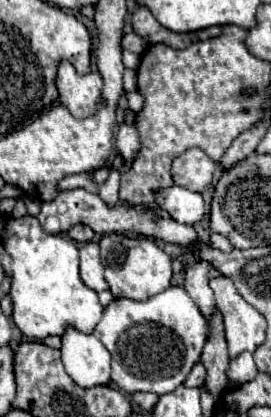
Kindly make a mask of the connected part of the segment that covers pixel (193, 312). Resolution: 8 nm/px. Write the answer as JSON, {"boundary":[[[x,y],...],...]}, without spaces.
{"boundary":[[[178,286],[164,290],[164,294],[148,302],[114,298],[94,328],[94,336],[112,354],[112,382],[128,394],[154,392],[158,396],[184,384],[192,366],[200,360],[208,332],[204,314],[186,290]]]}

